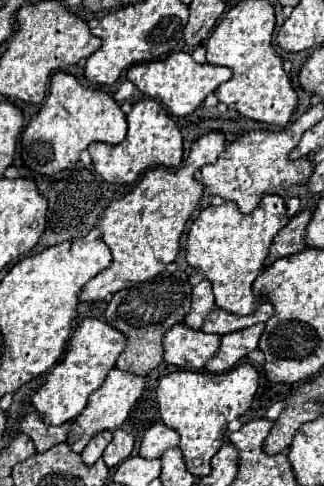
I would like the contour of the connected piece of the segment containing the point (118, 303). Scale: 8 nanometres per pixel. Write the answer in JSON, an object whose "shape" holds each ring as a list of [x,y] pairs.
{"shape":[[[170,268],[166,276],[148,288],[148,292],[142,292],[138,286],[116,292],[104,314],[106,322],[126,336],[126,348],[120,354],[116,368],[136,376],[146,376],[156,368],[162,362],[162,334],[184,320],[190,310],[190,294],[192,286],[188,276],[176,268]]]}

